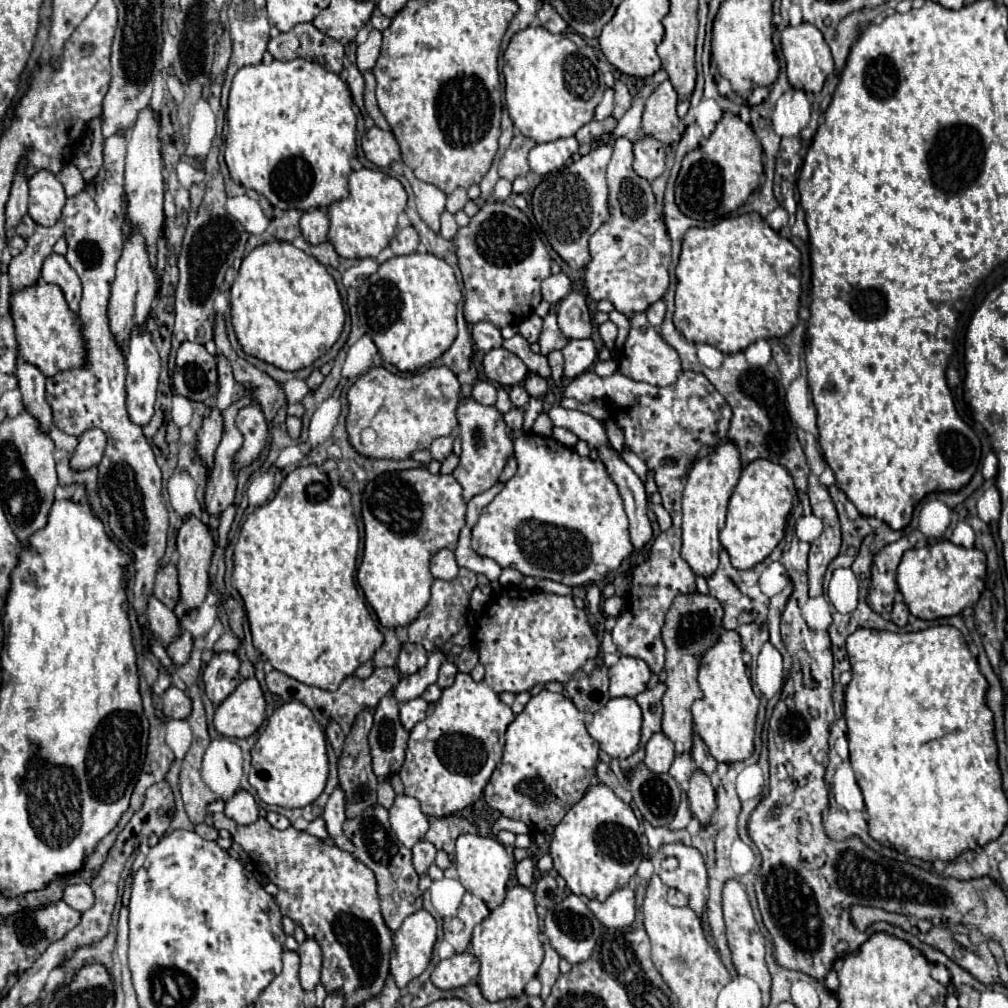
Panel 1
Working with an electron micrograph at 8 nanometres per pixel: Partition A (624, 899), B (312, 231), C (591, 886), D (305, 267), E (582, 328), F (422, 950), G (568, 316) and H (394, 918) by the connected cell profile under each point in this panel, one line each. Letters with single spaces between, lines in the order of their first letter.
A
B
C
D
E G
F
H

